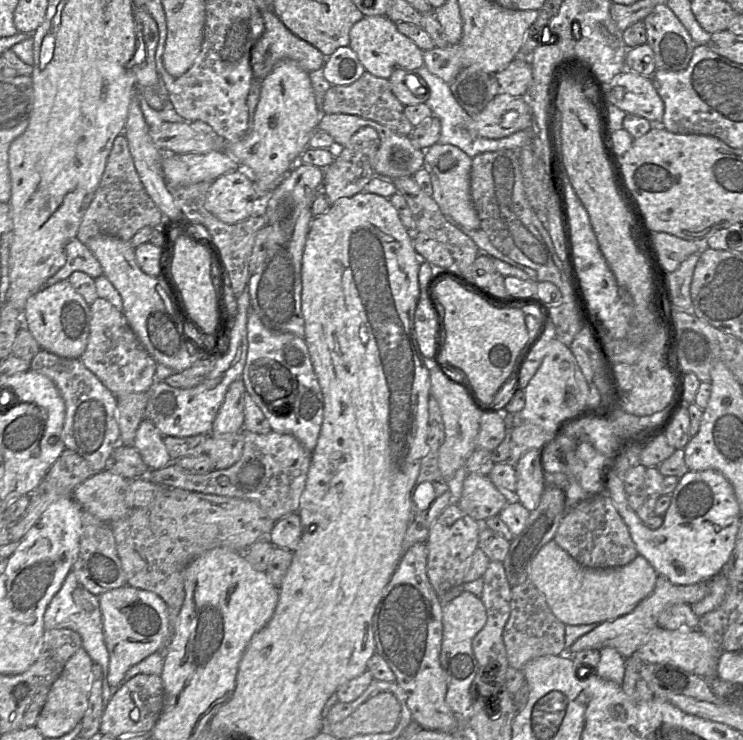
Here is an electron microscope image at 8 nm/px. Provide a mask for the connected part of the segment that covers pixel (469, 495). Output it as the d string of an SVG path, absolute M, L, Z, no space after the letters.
M468 474L456 504L471 518L483 524L489 517L499 515L508 502L508 496L492 483L488 475Z

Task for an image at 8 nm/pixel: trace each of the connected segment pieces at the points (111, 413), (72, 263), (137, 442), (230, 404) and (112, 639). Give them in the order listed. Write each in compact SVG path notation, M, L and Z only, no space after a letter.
M40 349L32 358L30 369L50 378L57 387L65 403L65 420L62 440L65 448L73 450L84 458L98 473L105 469L105 464L113 449L120 443L120 430L117 415L116 396L82 363L80 358L64 358Z
M72 238L67 243L65 254L66 262L64 266L46 281L44 287L68 279L75 271L84 272L93 279L103 275L103 269L95 255L77 238Z
M143 419L136 431L133 446L140 453L144 463L152 470L166 467L170 460L163 437L148 419Z
M242 378L230 384L213 422L211 434L238 433L243 429L246 391Z
M127 584L107 591L98 598L104 642L109 654L107 681L111 688L117 688L132 666L160 651L171 639L168 609L165 602L154 592Z

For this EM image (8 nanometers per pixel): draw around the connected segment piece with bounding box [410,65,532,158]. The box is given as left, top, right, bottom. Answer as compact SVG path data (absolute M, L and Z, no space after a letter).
M423 65L420 68L418 68L415 71L410 71L417 73L420 77L423 78L423 80L426 82L428 89L429 89L429 97L426 100L426 105L431 109L432 116L437 117L440 120L441 123L441 132L440 137L437 143L440 144L451 144L459 149L461 149L463 152L465 152L469 157L473 158L477 156L478 154L484 153L484 152L494 152L494 151L500 151L500 150L521 150L523 147L527 145L532 144L532 126L528 130L523 130L516 132L508 137L501 138L501 139L488 139L483 137L478 137L472 135L467 129L466 129L466 123L468 120L468 117L470 117L466 111L459 105L459 103L456 101L455 97L453 96L450 86L448 83L444 82L442 79L437 77L436 75L429 72L429 70Z

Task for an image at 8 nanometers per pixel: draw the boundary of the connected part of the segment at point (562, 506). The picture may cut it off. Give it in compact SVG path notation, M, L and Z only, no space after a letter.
M545 485L539 505L530 513L525 528L510 542L509 551L503 561L506 578L511 587L528 580L530 566L539 550L554 539L560 522L566 512L565 493L553 485Z

